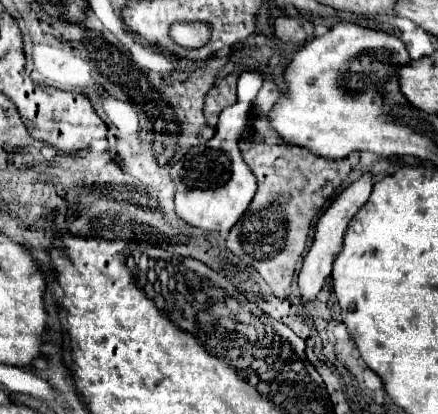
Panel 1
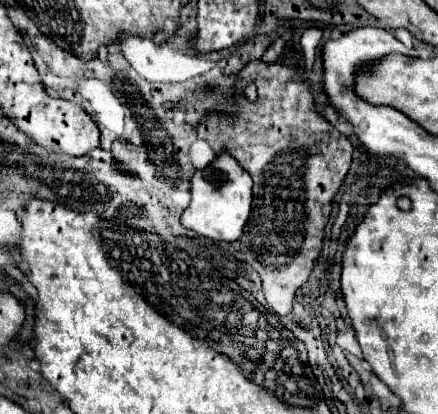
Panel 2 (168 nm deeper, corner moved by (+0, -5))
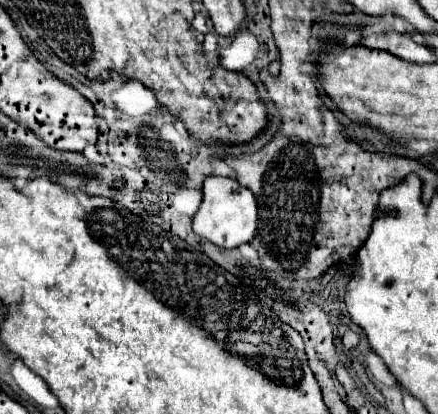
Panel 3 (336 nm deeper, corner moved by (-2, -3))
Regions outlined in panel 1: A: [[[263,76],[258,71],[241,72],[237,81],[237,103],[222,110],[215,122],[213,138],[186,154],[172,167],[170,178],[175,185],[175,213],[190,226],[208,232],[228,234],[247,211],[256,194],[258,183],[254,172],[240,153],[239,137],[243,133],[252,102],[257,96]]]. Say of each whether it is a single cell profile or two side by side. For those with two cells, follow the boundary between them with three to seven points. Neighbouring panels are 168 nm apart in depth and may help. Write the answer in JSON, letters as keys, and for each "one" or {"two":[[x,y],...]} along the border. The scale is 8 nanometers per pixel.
{"A":"one"}

